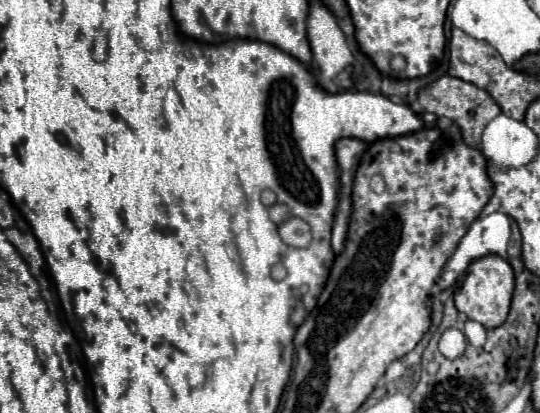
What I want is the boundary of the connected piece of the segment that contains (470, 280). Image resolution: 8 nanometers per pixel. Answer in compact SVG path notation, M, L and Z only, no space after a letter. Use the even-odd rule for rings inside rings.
M489 254L469 264L461 286L455 292L455 306L459 312L467 314L467 318L481 322L485 328L497 328L505 322L509 314L511 298L513 298L513 268L503 256Z

